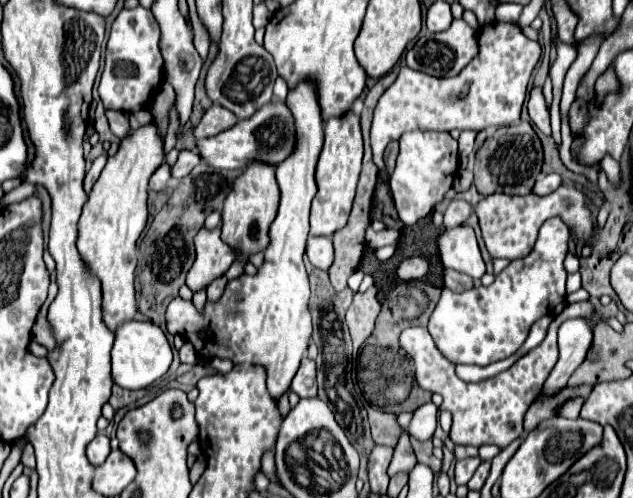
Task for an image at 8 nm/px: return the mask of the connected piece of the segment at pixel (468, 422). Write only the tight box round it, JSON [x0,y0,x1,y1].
[400,301,600,449]

